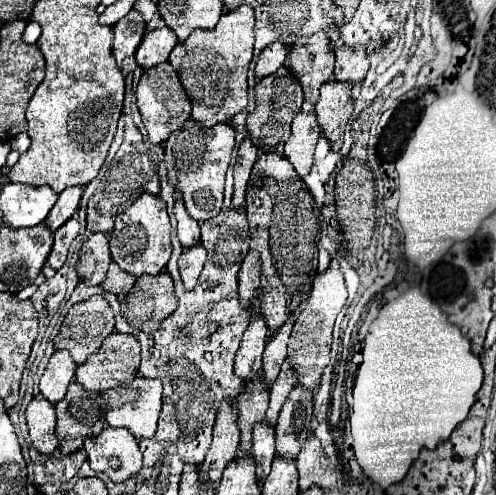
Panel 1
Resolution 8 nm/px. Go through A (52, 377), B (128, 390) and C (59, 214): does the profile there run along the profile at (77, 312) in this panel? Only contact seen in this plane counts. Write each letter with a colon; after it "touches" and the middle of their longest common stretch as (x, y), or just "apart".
A: touches (69, 354)
B: apart
C: apart

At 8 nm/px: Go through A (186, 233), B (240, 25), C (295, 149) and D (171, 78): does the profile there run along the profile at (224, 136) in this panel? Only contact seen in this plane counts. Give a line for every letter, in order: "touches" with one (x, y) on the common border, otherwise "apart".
A: touches (186, 208)
B: touches (208, 126)
C: apart
D: touches (175, 129)

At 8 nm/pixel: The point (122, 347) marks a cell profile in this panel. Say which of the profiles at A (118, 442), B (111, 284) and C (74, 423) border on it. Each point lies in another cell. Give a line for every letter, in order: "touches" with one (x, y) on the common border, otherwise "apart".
A: apart
B: apart
C: touches (85, 389)

